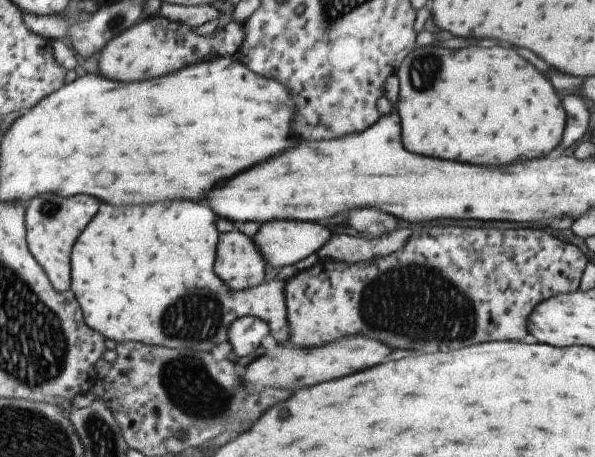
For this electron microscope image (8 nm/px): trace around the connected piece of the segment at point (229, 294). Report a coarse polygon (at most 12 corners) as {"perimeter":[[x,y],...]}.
{"perimeter":[[203,203],[101,205],[70,251],[89,329],[209,353],[287,344],[284,281],[229,291]]}

